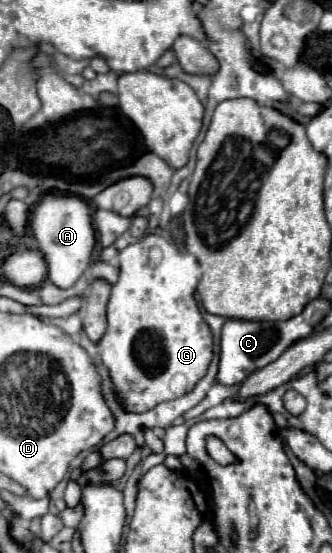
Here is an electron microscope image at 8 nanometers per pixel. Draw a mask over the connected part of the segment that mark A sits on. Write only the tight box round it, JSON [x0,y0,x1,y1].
[29,193,95,289]

